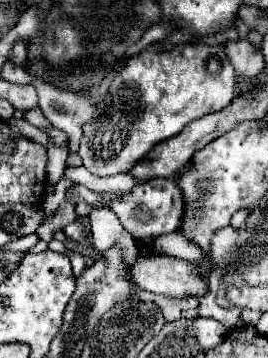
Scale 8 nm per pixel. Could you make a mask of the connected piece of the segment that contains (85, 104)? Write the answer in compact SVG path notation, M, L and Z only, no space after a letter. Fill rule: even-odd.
M36 82L36 92L46 120L54 128L68 134L68 152L76 154L78 142L82 138L82 126L94 116L98 104L92 102L90 96L66 94L64 90L54 90L52 86L42 86L40 82Z

